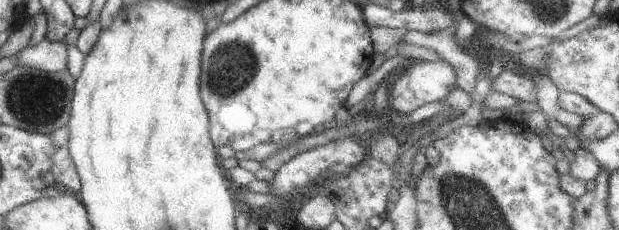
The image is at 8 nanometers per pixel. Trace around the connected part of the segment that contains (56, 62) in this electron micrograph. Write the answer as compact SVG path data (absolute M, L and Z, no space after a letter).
M46 36L37 45L27 45L16 55L17 65L40 69L40 71L60 73L66 71L66 44L48 41Z

